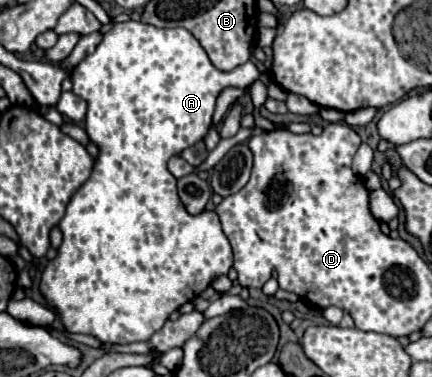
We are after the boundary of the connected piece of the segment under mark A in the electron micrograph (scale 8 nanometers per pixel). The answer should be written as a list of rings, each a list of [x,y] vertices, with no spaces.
[[[123,21],[123,23],[115,23],[113,29],[109,33],[103,35],[101,43],[97,45],[97,49],[87,55],[71,73],[71,81],[73,81],[73,93],[83,97],[89,105],[87,109],[87,117],[85,117],[85,131],[89,135],[89,139],[99,147],[99,157],[95,159],[93,171],[89,175],[89,179],[75,191],[75,195],[71,197],[65,217],[59,223],[59,229],[63,233],[63,243],[57,249],[57,257],[47,263],[47,267],[43,269],[41,275],[41,285],[39,291],[41,295],[47,299],[49,307],[53,311],[57,311],[57,319],[61,321],[61,325],[69,331],[69,333],[83,333],[83,335],[93,335],[97,337],[101,343],[135,343],[135,341],[145,341],[151,339],[155,331],[159,331],[169,315],[173,311],[177,311],[183,303],[193,301],[197,295],[201,295],[211,281],[215,281],[221,275],[227,275],[229,269],[233,267],[233,253],[229,251],[229,239],[225,239],[225,233],[221,231],[221,223],[217,213],[214,210],[204,210],[199,215],[193,216],[187,213],[187,209],[183,207],[183,203],[177,197],[177,179],[167,171],[167,161],[169,157],[181,153],[183,149],[195,145],[197,141],[203,141],[209,125],[211,125],[211,117],[215,111],[215,99],[219,95],[219,91],[223,87],[239,87],[239,89],[247,89],[251,87],[255,81],[259,79],[259,69],[247,61],[239,67],[235,67],[233,71],[219,71],[211,65],[205,49],[199,45],[199,41],[185,29],[159,29],[141,21]]]

